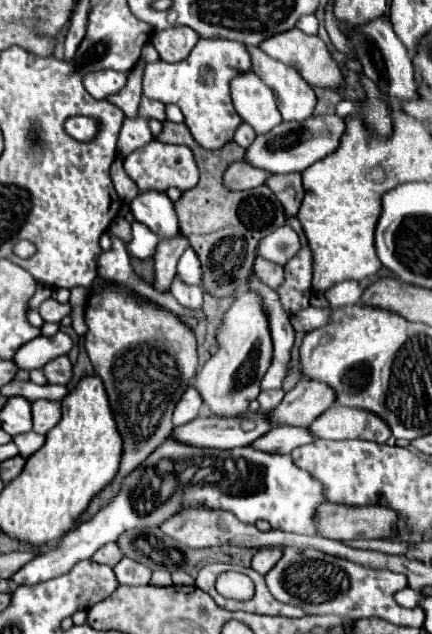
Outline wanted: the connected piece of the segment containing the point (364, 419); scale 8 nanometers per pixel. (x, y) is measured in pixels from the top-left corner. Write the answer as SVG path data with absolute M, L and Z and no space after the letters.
M331 406L325 410L309 430L317 438L327 440L345 440L345 438L359 438L385 444L391 436L389 426L377 418L377 414L369 414L367 410L353 410L347 406Z

